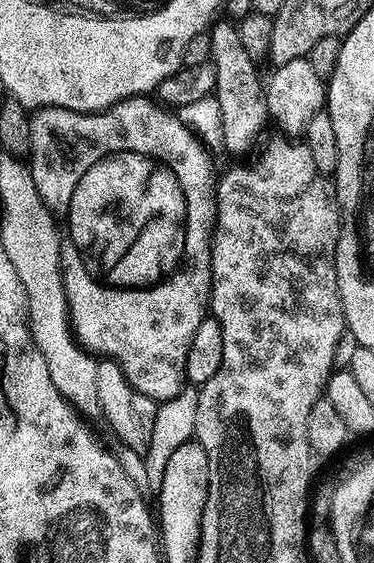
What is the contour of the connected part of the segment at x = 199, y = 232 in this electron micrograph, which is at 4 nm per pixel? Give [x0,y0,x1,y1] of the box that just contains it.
[30,95,218,403]

